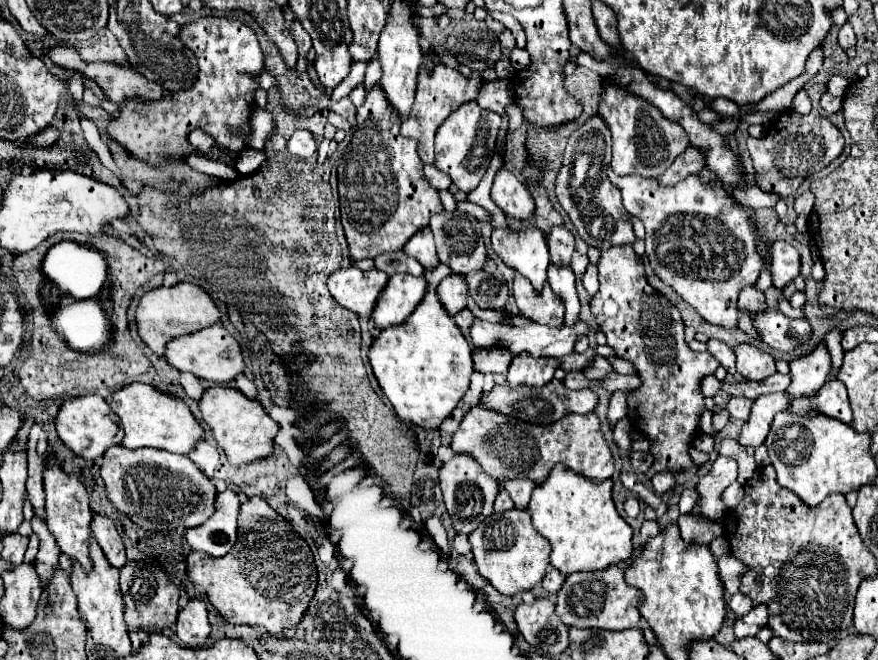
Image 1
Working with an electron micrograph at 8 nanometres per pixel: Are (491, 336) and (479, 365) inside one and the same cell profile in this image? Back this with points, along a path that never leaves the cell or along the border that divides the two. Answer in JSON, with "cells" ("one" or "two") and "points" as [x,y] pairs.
{"cells":"two","points":[[473,350],[494,350],[496,347],[502,347],[502,349],[509,351],[509,354],[512,358]]}

